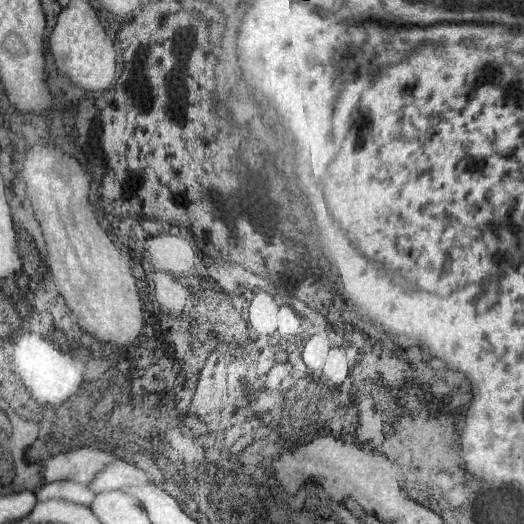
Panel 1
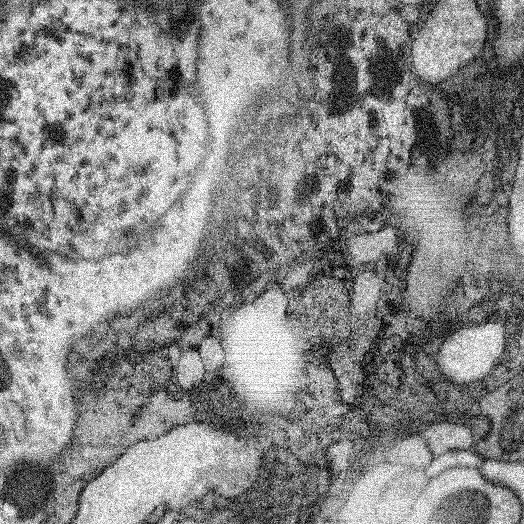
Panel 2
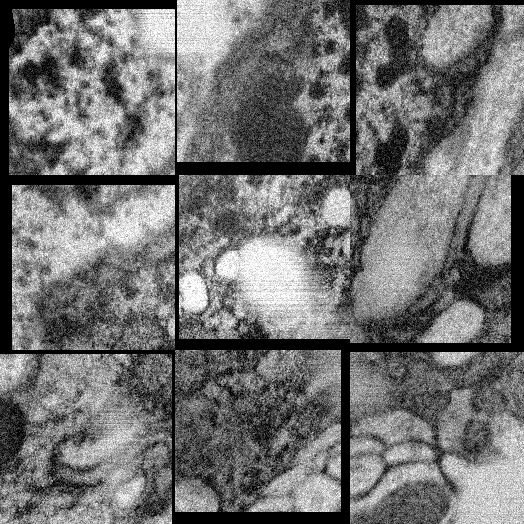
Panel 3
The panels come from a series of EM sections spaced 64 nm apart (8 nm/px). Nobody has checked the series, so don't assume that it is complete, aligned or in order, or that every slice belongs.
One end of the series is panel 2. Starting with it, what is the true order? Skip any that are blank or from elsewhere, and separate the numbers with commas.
2, 1, 3

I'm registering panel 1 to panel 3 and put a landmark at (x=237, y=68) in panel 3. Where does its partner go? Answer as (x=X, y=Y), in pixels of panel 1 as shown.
(x=285, y=136)

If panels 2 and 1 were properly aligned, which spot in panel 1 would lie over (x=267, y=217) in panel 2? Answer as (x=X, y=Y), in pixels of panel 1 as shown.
(x=258, y=237)

